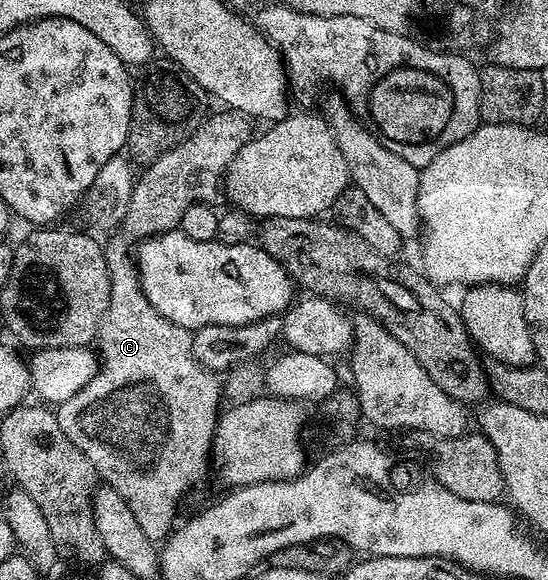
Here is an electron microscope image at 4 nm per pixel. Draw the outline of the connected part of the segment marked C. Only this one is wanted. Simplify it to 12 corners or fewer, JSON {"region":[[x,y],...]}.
{"region":[[210,113],[146,165],[109,246],[97,371],[67,440],[169,537],[210,473],[223,382],[131,247],[216,203],[251,122]]}

